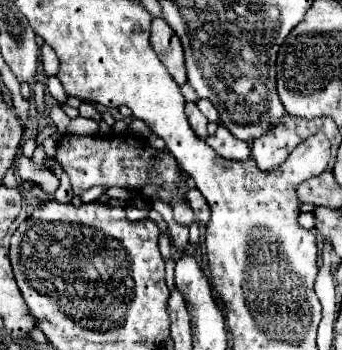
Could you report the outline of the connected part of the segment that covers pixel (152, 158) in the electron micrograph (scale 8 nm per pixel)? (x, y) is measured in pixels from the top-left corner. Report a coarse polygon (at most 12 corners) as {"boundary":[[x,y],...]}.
{"boundary":[[63,134],[55,158],[75,194],[121,186],[193,210],[171,154],[131,136]]}

